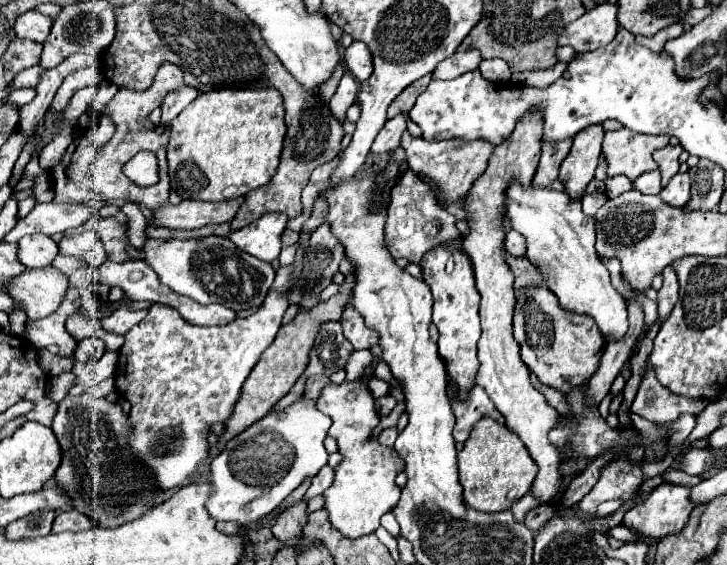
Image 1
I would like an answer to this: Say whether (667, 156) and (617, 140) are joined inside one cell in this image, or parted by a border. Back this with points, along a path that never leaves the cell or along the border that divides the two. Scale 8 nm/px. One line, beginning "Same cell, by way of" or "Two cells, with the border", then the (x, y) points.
Two cells, with the border (657, 168), (657, 163), (656, 160), (653, 158), (653, 154), (658, 149), (661, 149), (662, 147), (666, 147), (666, 145), (669, 145)

